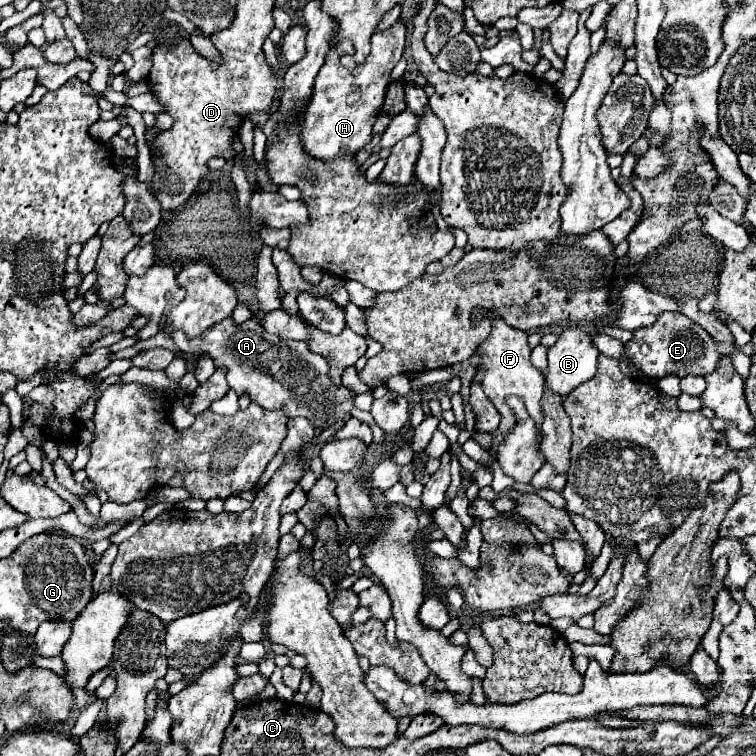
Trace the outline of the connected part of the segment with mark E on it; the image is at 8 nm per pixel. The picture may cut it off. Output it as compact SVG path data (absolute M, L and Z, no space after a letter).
M662 313L656 321L656 325L634 331L632 341L624 345L626 357L644 371L646 377L660 379L666 375L706 375L716 369L716 363L720 359L716 341L694 321L690 321L682 313Z

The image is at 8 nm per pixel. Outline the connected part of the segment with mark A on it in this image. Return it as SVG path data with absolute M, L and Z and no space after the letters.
M228 317L196 339L184 337L182 331L172 339L180 351L190 355L208 353L216 367L228 367L228 385L238 395L248 391L250 399L264 409L280 409L290 419L306 417L316 429L330 427L354 407L354 395L344 385L334 387L328 383L328 363L320 355L310 353L304 341L280 341L276 335L264 331L264 327L254 319L236 325L234 319Z

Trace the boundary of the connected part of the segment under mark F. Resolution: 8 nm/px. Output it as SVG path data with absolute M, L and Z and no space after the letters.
M494 313L494 319L492 319L492 331L490 335L478 345L478 355L480 355L480 367L484 369L484 379L482 379L482 387L484 387L484 393L486 397L496 405L498 413L502 415L502 421L500 421L500 433L508 433L512 423L514 423L514 413L508 405L508 397L510 395L518 395L530 417L536 421L536 425L540 427L542 425L542 411L540 411L540 399L542 399L542 393L544 393L544 375L542 371L538 371L532 363L530 363L530 347L528 347L528 341L526 341L526 333L520 331L520 329L514 329L510 325L506 325L498 313Z

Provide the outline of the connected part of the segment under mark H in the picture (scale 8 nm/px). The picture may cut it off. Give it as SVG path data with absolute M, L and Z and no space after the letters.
M396 21L390 29L386 31L376 31L372 35L372 51L360 63L360 67L354 67L348 71L342 63L340 57L352 55L354 47L352 41L344 39L336 43L336 47L330 49L326 55L326 63L322 65L320 73L316 75L314 83L314 97L310 105L306 107L304 113L304 123L302 123L302 143L304 149L322 161L332 161L346 151L348 155L356 155L360 149L364 149L366 143L372 139L372 125L380 113L380 107L384 103L384 113L388 115L398 115L406 109L406 93L404 93L404 77L396 79L390 83L390 71L394 65L400 61L402 51L406 45L406 25L402 21Z

